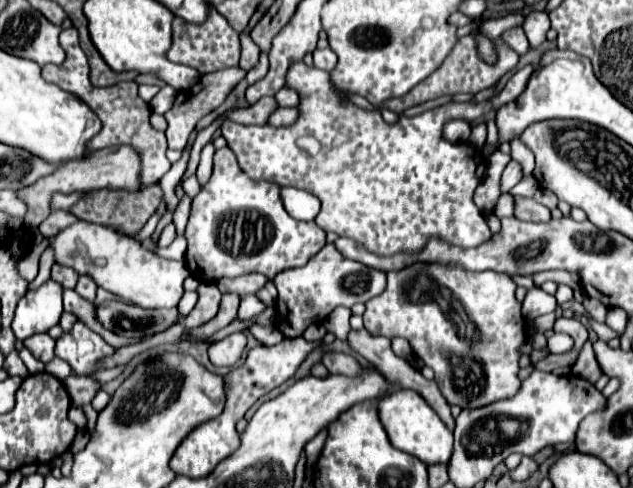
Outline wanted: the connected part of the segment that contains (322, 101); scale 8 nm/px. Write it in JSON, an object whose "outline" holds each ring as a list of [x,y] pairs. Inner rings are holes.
{"outline":[[[303,61],[293,63],[293,67],[289,69],[287,87],[295,89],[295,91],[299,93],[299,97],[301,97],[301,103],[299,103],[301,115],[299,115],[299,119],[297,119],[295,125],[291,125],[291,127],[259,127],[259,125],[239,125],[239,123],[233,123],[233,121],[223,121],[223,125],[221,125],[221,133],[223,133],[223,137],[227,139],[227,145],[231,147],[231,151],[235,153],[235,157],[237,157],[237,161],[239,161],[239,167],[241,167],[251,179],[255,179],[255,181],[271,181],[271,183],[277,183],[277,185],[281,185],[281,187],[297,187],[297,189],[305,189],[305,191],[309,191],[309,193],[315,193],[315,197],[319,197],[319,201],[321,201],[321,211],[319,211],[319,215],[315,217],[315,223],[317,223],[323,231],[327,231],[327,233],[333,231],[333,233],[337,233],[339,237],[349,237],[349,239],[355,239],[355,241],[363,243],[369,251],[373,251],[373,253],[377,253],[377,255],[393,255],[393,253],[397,253],[397,251],[417,253],[419,249],[423,249],[423,245],[427,243],[429,237],[439,237],[439,239],[443,239],[443,241],[447,241],[447,243],[451,243],[451,245],[459,245],[459,247],[479,247],[481,243],[485,243],[487,239],[491,239],[491,231],[489,231],[489,227],[487,227],[487,223],[485,223],[481,211],[479,211],[479,209],[475,207],[475,203],[473,203],[473,191],[475,191],[475,187],[479,185],[479,181],[483,179],[485,169],[487,169],[487,157],[485,157],[483,151],[479,151],[479,149],[473,147],[473,145],[467,145],[467,143],[453,145],[453,143],[449,143],[449,141],[445,141],[445,139],[441,137],[441,129],[443,129],[443,125],[445,125],[449,119],[461,117],[461,119],[473,121],[473,119],[477,119],[477,117],[489,113],[489,109],[491,109],[491,103],[489,103],[489,101],[483,101],[483,103],[479,103],[479,105],[471,105],[471,103],[447,103],[447,105],[435,107],[435,109],[425,111],[425,113],[415,115],[415,117],[403,117],[403,115],[401,115],[399,121],[397,121],[395,125],[389,125],[389,123],[383,121],[379,109],[375,109],[375,111],[363,111],[363,109],[351,105],[349,101],[347,101],[345,105],[341,105],[341,103],[339,103],[339,97],[337,97],[337,89],[335,89],[335,87],[331,85],[331,81],[329,81],[329,73],[327,73],[327,71],[321,71],[321,69],[315,69],[315,67],[307,67]],[[305,135],[311,135],[311,137],[315,137],[315,139],[319,141],[321,149],[319,149],[317,155],[309,155],[307,151],[303,151],[303,149],[297,147],[297,139],[299,139],[299,137],[305,137]]]}

